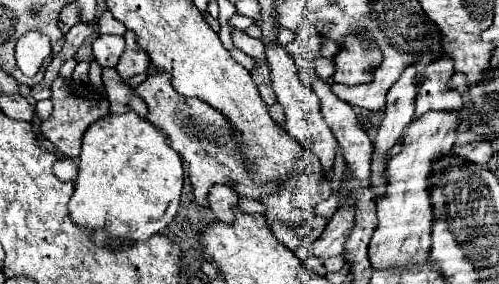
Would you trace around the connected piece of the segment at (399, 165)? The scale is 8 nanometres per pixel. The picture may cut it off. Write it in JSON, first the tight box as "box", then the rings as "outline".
{"box":[368,112,460,268],"outline":[[[426,112],[408,124],[402,136],[402,152],[388,162],[388,190],[384,198],[376,200],[378,226],[368,246],[370,264],[376,268],[422,264],[430,250],[430,230],[434,222],[434,208],[430,198],[430,180],[434,164],[448,156],[456,140],[456,126],[460,114],[454,112]]]}

